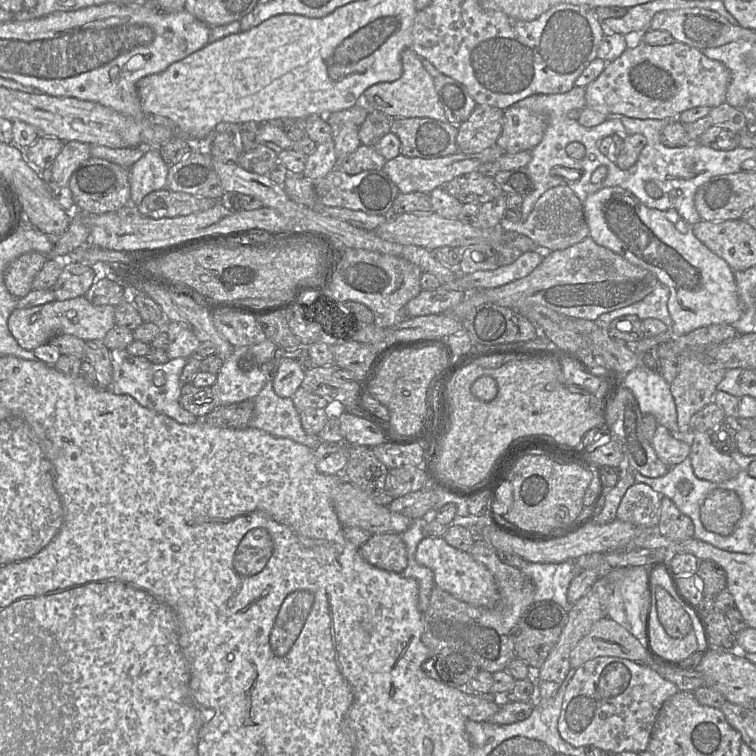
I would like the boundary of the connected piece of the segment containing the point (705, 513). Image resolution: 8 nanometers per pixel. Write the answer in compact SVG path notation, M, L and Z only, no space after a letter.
M716 488L699 501L700 519L706 530L727 536L733 533L743 515L739 496L731 490Z

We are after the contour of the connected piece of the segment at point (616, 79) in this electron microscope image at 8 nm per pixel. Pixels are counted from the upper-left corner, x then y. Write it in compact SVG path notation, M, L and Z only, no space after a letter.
M633 40L620 57L607 63L602 73L585 87L586 107L608 117L677 119L685 110L699 106L714 108L725 103L730 80L731 72L723 63L706 57L695 47L676 41L665 46L652 46Z

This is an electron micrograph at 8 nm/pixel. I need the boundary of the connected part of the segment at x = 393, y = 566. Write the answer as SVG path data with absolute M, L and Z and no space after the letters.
M397 533L372 534L359 553L371 565L390 572L401 573L408 564L406 545Z

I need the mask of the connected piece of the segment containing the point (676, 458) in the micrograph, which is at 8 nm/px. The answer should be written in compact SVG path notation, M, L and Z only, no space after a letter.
M661 425L657 426L651 443L658 458L669 467L680 464L690 455L691 445L676 439Z

